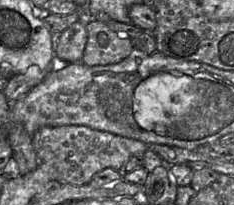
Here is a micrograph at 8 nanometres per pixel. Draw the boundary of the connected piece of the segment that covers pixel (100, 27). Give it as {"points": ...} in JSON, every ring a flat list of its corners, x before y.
{"points":[[91,20,86,23,87,43,81,63,87,66,116,64,133,50,131,38,111,30,104,22]]}

